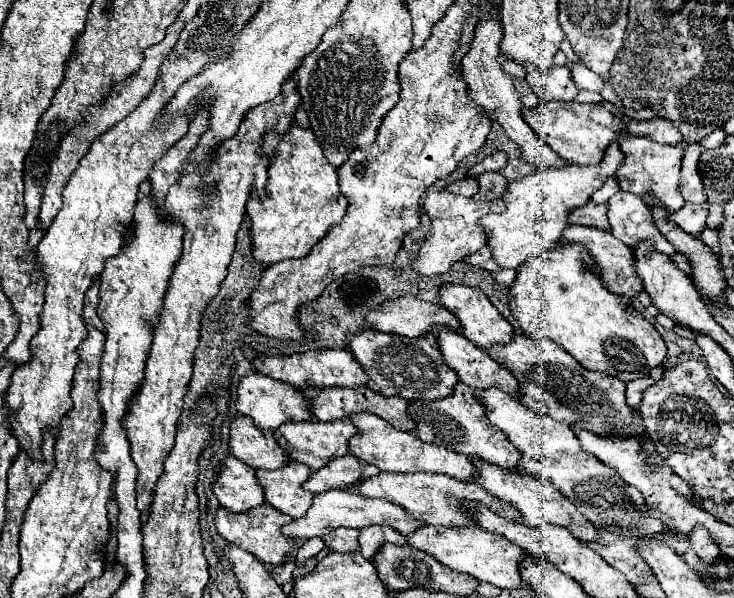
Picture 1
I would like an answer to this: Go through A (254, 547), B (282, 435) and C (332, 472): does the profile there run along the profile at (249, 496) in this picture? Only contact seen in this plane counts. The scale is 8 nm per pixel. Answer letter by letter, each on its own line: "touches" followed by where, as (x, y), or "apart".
A: touches (241, 512)
B: apart
C: apart

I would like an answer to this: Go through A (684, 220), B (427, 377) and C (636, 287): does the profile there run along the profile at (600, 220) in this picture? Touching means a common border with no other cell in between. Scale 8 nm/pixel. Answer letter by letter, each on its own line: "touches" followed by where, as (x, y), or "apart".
A: apart
B: apart
C: touches (589, 227)

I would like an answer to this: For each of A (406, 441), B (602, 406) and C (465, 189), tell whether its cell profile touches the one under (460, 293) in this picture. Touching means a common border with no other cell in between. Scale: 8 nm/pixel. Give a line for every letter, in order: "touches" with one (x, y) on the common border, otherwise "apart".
A: apart
B: touches (503, 343)
C: apart

